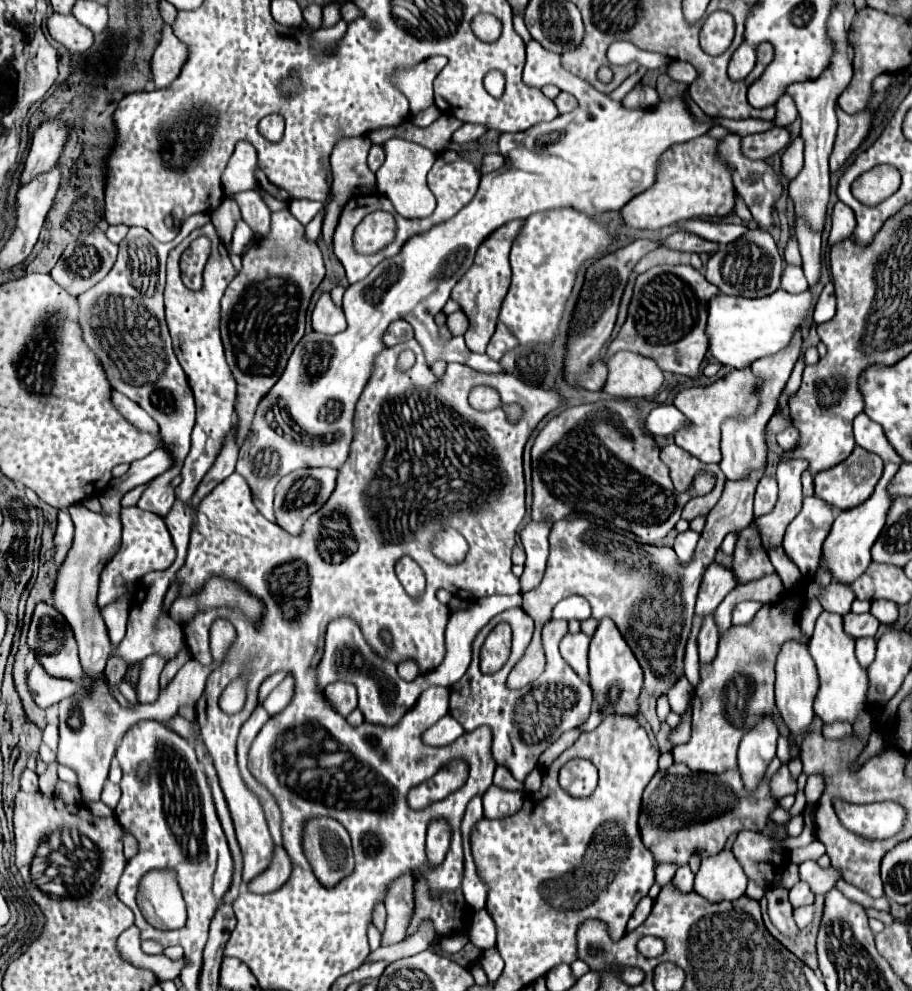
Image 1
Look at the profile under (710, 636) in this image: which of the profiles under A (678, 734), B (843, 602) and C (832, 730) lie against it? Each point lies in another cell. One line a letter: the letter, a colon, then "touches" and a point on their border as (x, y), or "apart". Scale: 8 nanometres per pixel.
A: apart
B: apart
C: apart

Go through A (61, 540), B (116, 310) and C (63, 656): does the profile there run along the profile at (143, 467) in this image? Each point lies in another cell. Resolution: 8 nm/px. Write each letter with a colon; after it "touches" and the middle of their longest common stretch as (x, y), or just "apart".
A: touches (73, 535)
B: touches (169, 468)
C: touches (75, 641)

